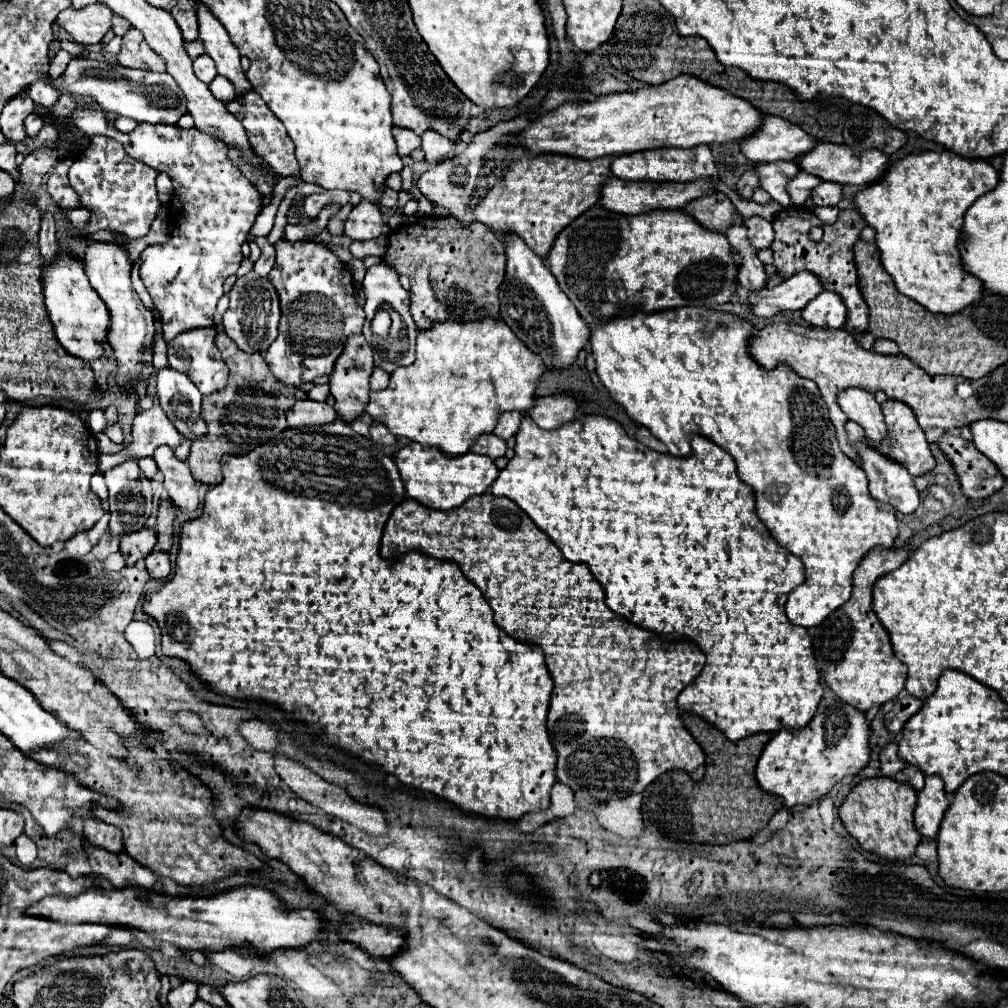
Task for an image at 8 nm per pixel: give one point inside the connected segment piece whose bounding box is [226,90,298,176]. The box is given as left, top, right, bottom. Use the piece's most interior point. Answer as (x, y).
(268, 138)

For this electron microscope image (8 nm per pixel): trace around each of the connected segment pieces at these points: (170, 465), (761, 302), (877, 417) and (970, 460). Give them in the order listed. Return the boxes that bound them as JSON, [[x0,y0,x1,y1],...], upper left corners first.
[[152,446,198,510],[750,270,824,318],[838,388,888,444],[938,432,1004,500]]

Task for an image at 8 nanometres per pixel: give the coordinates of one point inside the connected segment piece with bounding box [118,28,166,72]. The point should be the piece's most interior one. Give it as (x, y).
(135, 53)

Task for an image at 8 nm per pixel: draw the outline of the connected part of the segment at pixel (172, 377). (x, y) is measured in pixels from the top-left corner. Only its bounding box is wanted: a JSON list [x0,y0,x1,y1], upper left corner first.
[156,368,206,438]

